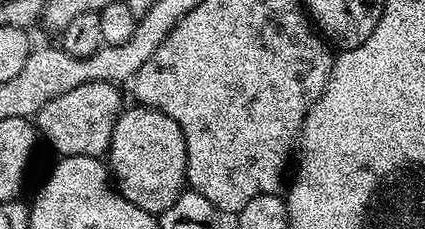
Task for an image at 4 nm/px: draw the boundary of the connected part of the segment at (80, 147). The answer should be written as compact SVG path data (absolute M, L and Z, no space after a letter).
M89 82L75 86L75 90L67 90L67 94L59 94L59 98L51 98L51 102L38 110L35 117L40 139L44 143L46 140L61 156L104 157L123 111L121 91L116 84Z

